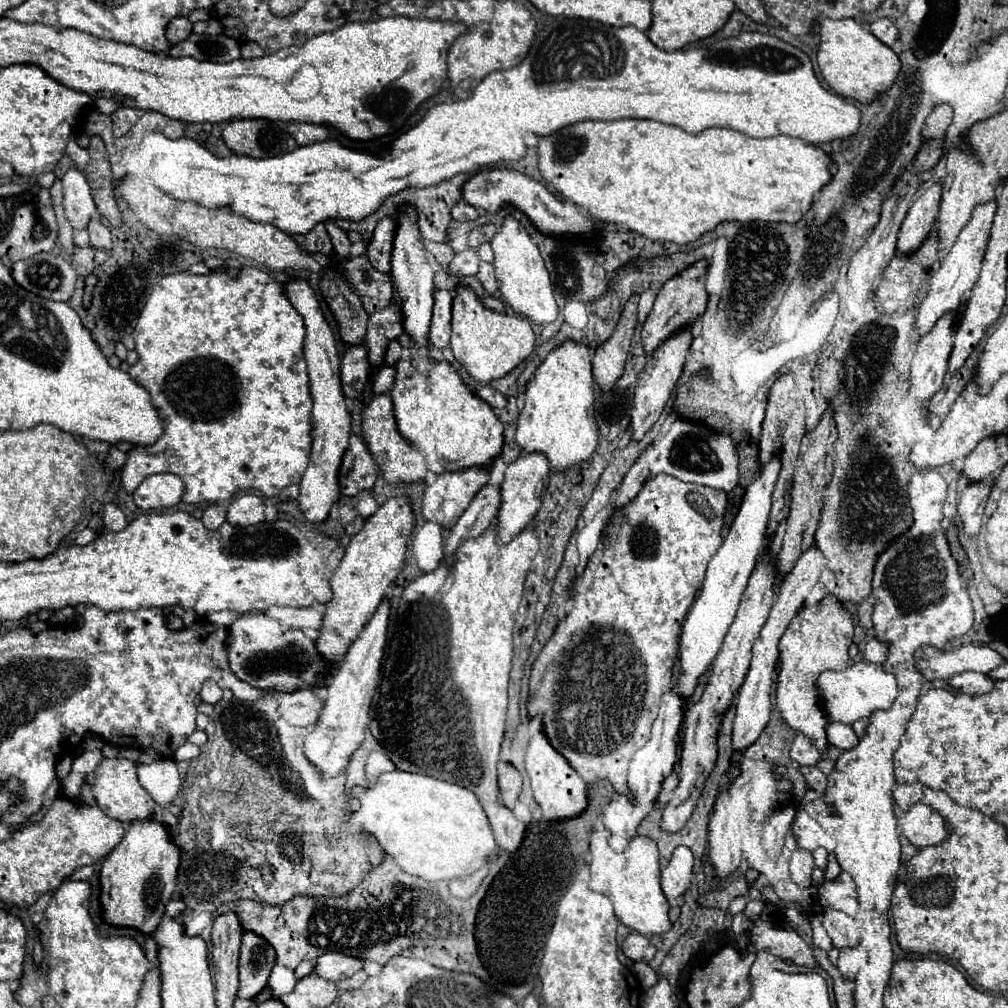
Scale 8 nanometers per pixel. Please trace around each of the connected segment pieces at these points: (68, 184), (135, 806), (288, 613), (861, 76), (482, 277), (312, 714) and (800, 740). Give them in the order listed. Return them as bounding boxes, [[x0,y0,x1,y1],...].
[[62,168,96,230],[92,758,156,824],[266,606,324,630],[818,14,900,104],[476,262,498,294],[278,690,324,726],[790,734,820,766]]

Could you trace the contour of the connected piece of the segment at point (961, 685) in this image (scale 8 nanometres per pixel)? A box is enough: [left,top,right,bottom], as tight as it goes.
[948,672,994,694]

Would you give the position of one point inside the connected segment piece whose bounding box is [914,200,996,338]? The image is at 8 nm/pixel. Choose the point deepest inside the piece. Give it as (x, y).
(959, 270)

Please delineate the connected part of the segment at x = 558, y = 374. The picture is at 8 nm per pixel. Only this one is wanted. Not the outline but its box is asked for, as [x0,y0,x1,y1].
[516,340,598,470]

